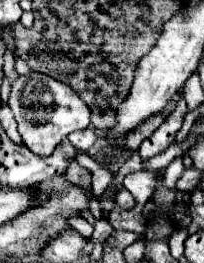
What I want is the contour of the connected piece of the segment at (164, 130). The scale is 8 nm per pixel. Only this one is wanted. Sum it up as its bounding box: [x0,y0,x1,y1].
[138,97,188,161]

